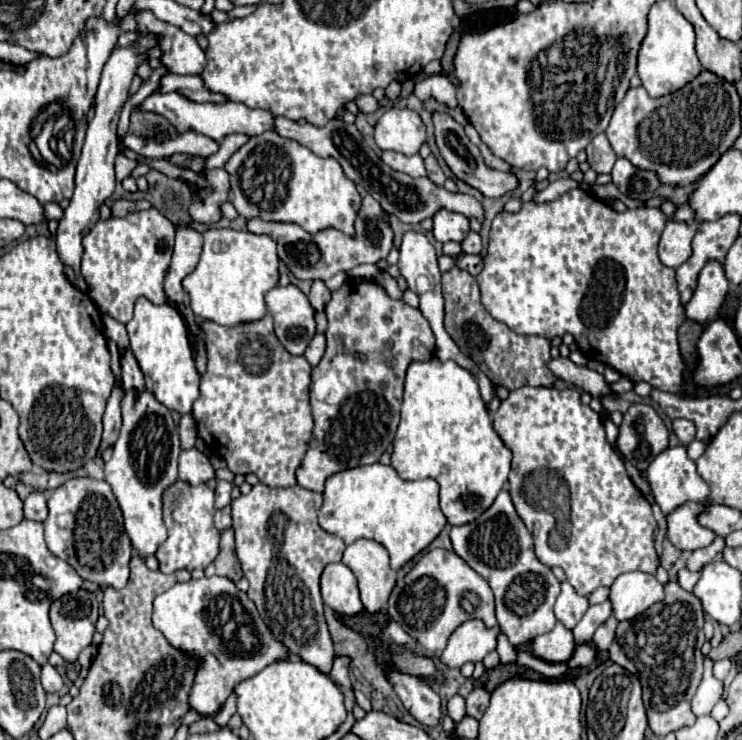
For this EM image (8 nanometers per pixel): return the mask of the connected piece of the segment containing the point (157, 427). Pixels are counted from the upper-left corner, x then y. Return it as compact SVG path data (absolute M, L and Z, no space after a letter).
M125 390L121 416L123 426L119 440L113 446L113 456L105 464L105 480L121 506L125 530L133 548L147 558L155 554L157 546L167 538L161 518L161 494L165 486L171 486L177 480L177 456L181 450L179 434L171 418L171 410L157 402L149 390Z

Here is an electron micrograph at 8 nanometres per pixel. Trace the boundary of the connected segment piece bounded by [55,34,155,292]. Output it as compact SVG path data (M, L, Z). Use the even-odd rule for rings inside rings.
M141 34L141 40L129 48L115 48L103 68L103 76L99 82L99 90L95 96L95 118L89 122L87 138L83 144L83 152L77 164L75 174L75 194L71 204L65 208L63 218L59 220L59 230L55 234L57 252L65 266L71 266L75 271L74 284L82 292L88 291L88 284L80 273L81 256L83 256L83 236L97 224L99 220L99 206L113 194L115 190L115 172L113 160L119 154L119 136L117 136L117 122L125 100L129 98L129 84L135 76L135 68L141 60L145 60L143 52L155 44L153 34Z

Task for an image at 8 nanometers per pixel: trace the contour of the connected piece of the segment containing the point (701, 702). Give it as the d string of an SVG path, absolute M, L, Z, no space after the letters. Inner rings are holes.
M705 658L705 672L703 672L701 684L697 688L697 694L691 700L693 714L695 716L709 714L711 708L719 702L721 692L723 692L723 682L713 676L713 662L709 658Z

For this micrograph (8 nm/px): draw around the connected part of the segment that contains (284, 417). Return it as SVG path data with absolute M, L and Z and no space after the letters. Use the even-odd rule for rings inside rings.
M265 314L261 320L237 324L233 328L221 326L213 320L201 322L207 334L207 372L201 378L201 394L193 402L193 418L199 436L207 446L227 462L233 474L257 474L257 478L271 488L289 488L297 484L295 472L301 466L309 448L313 418L309 410L309 380L311 366L305 356L293 356L281 346L273 332L273 318Z

